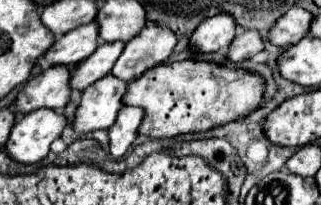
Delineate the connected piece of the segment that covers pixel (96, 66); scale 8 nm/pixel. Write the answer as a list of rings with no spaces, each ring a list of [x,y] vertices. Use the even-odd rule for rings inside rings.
[[[104,42],[102,46],[98,46],[98,50],[90,58],[86,58],[84,62],[70,68],[70,74],[72,74],[70,86],[74,90],[82,92],[84,88],[94,84],[102,76],[110,74],[110,70],[114,68],[114,62],[122,54],[124,46],[126,46],[124,42]]]

